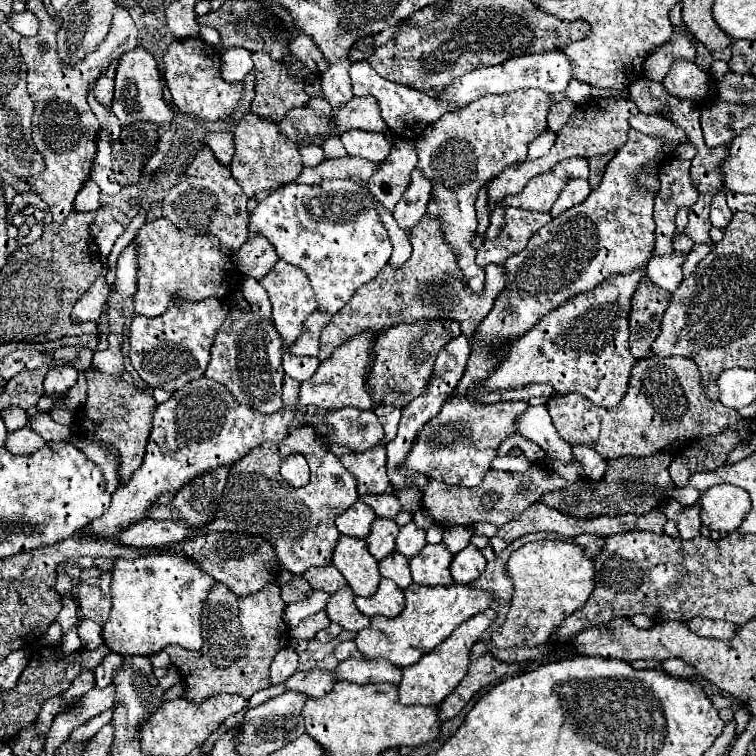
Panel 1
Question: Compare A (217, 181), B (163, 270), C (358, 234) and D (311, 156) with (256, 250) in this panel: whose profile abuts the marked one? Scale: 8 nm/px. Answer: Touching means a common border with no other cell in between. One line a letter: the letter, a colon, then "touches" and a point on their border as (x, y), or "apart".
A: touches (241, 246)
B: touches (236, 266)
C: touches (268, 242)
D: apart

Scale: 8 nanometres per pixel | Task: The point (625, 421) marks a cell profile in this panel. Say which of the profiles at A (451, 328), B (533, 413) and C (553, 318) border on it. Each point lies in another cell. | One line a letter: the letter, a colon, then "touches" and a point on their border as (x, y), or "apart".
A: apart
B: touches (555, 428)
C: touches (599, 404)

